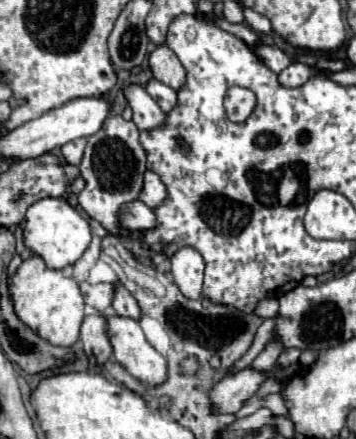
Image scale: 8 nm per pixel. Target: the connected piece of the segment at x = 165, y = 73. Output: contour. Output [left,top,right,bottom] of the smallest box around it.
[149,44,185,90]

